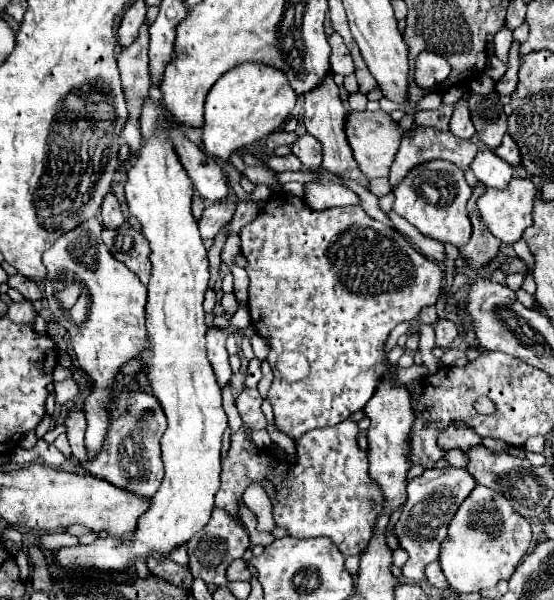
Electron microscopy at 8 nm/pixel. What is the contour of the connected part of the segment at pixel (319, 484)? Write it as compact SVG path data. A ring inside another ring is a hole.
M243 389L243 393L237 397L237 409L243 417L243 427L231 435L231 449L227 457L223 459L223 473L221 473L221 487L215 495L215 507L225 509L227 513L233 513L239 517L237 501L241 499L243 491L253 483L259 481L273 503L273 515L277 527L285 527L289 535L293 537L331 537L333 543L343 551L345 555L345 567L347 571L355 577L357 573L357 561L361 555L361 549L365 547L365 541L369 539L371 527L373 527L373 513L377 513L377 489L369 485L369 471L367 471L367 451L361 451L357 447L357 423L355 421L343 421L335 427L325 427L325 429L315 429L305 433L301 437L299 445L299 461L289 463L289 461L273 461L273 457L267 455L267 451L257 449L247 437L245 429L265 429L265 415L261 411L261 395L257 389Z

